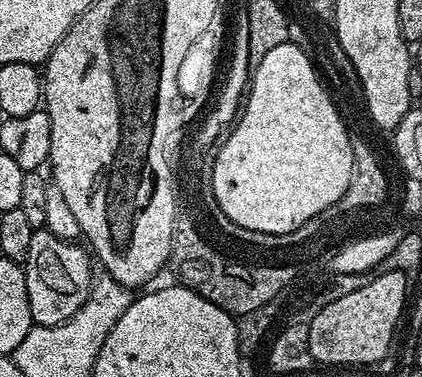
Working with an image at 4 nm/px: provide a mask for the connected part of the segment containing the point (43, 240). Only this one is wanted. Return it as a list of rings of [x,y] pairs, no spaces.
[[[40,228],[33,233],[28,259],[22,265],[26,292],[30,296],[30,316],[35,325],[59,326],[70,320],[70,316],[74,316],[74,312],[78,312],[78,308],[82,308],[88,299],[88,288],[94,277],[94,262],[83,245],[67,242]]]

